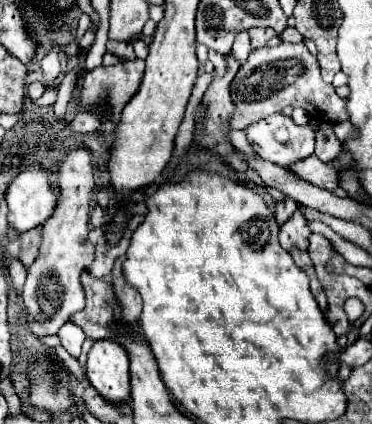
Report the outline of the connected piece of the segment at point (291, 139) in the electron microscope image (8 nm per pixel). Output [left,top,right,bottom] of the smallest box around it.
[247,113,317,167]

